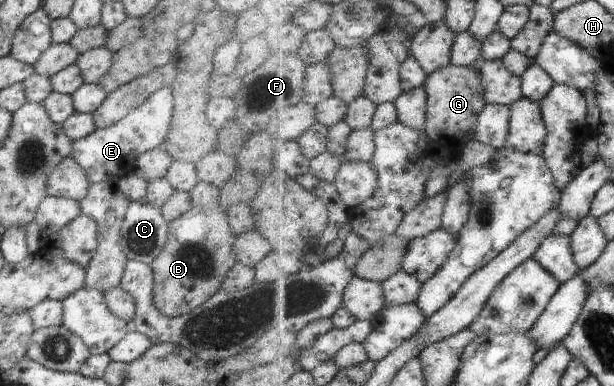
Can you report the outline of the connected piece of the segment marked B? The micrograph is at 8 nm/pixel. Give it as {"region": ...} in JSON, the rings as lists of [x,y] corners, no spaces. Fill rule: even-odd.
{"region":[[[192,207],[185,215],[168,223],[169,235],[161,253],[150,263],[154,271],[154,304],[163,315],[176,318],[201,307],[209,301],[219,290],[227,271],[235,265],[233,257],[233,243],[235,237],[229,229],[227,217],[221,207],[202,208]]]}

